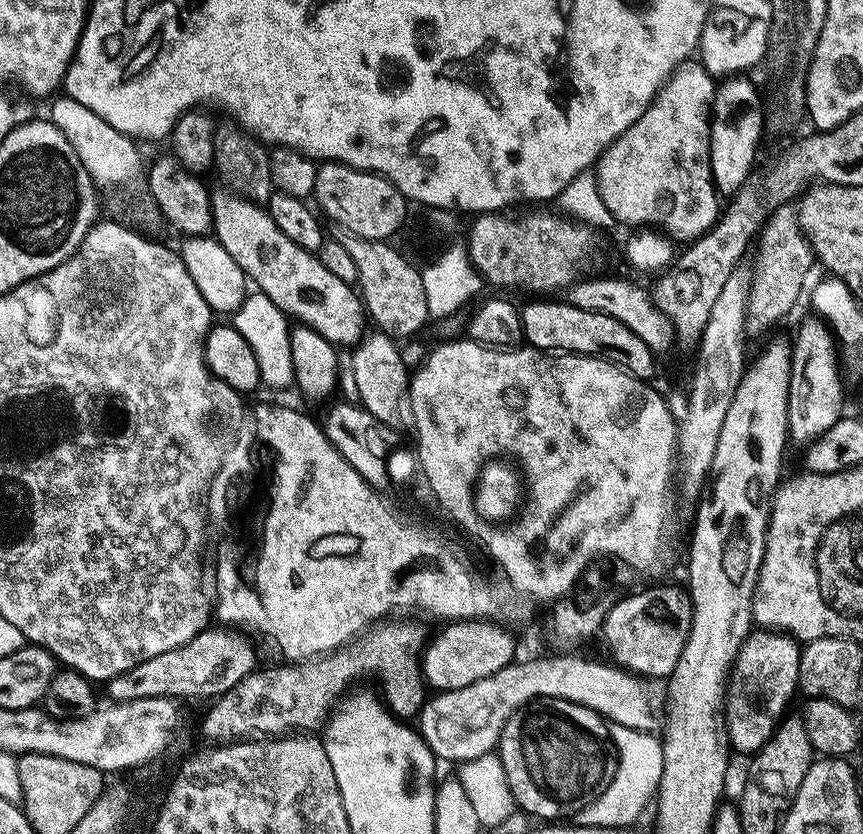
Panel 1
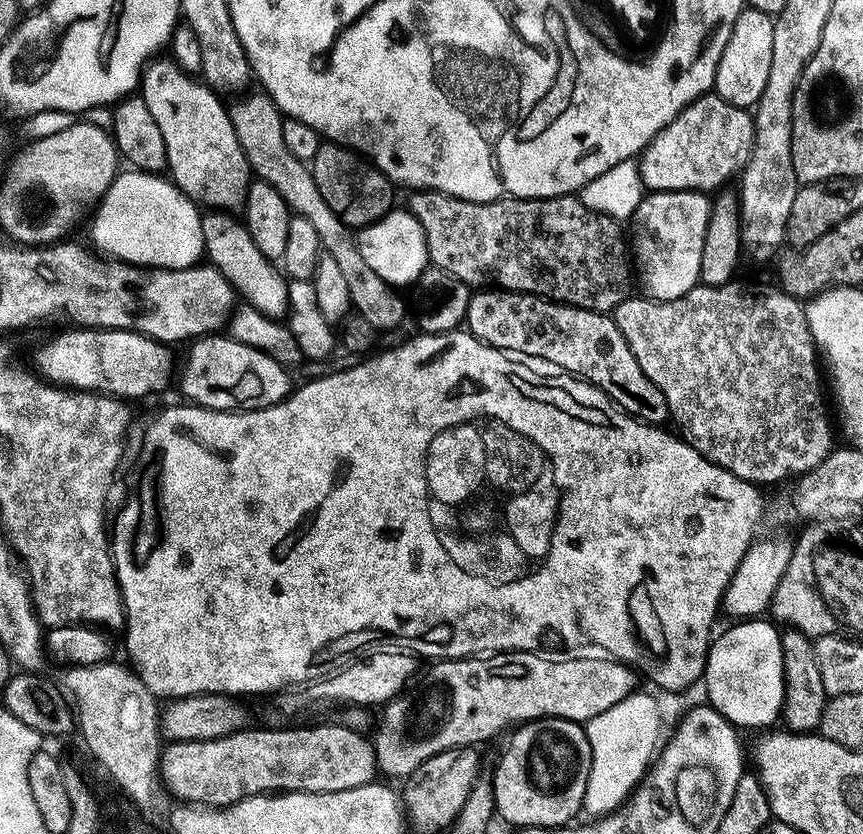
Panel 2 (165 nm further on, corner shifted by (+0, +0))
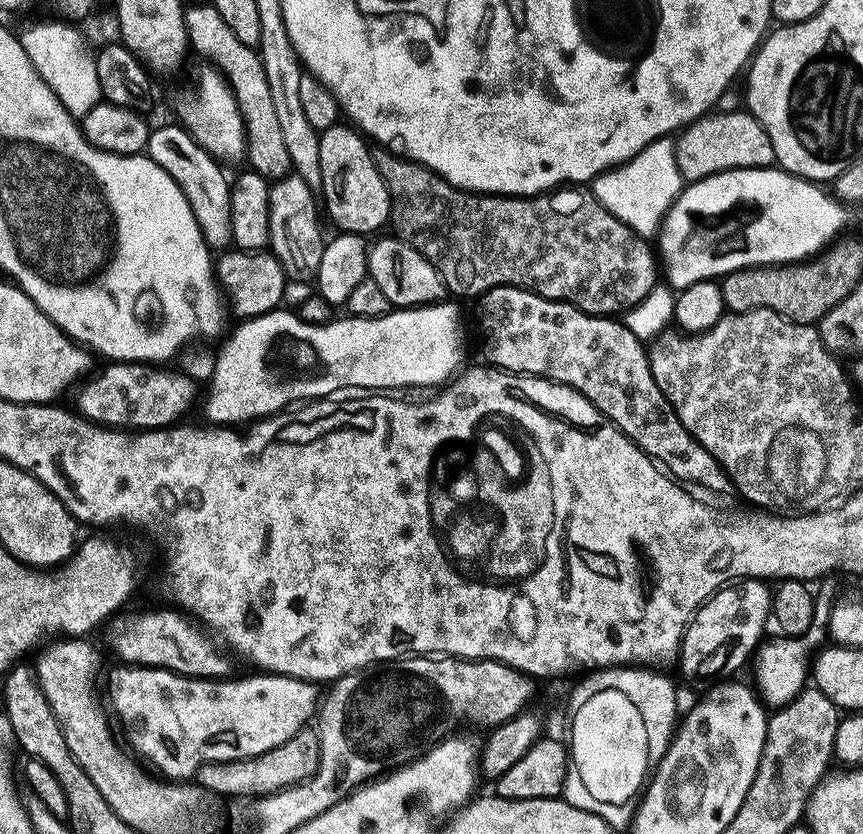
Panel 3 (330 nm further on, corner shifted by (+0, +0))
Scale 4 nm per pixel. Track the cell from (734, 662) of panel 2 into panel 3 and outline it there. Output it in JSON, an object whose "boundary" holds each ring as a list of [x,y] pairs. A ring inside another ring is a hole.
{"boundary":[[[826,592],[816,596],[815,620],[806,636],[781,637],[776,642],[765,641],[757,651],[754,666],[756,664],[756,684],[761,701],[772,710],[785,708],[790,702],[797,699],[800,693],[805,691],[810,676],[810,661],[812,655],[823,649],[829,641],[828,626],[830,614],[836,605],[836,597]]]}

